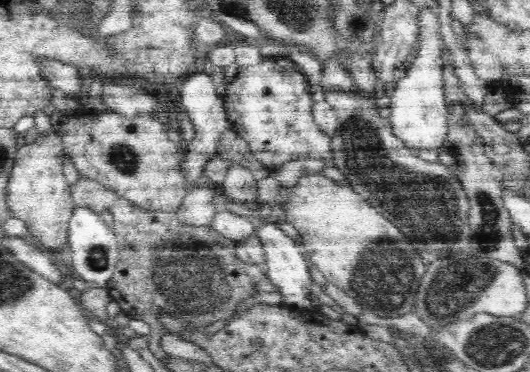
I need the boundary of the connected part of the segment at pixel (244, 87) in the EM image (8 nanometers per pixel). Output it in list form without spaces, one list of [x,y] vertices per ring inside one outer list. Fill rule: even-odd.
[[[285,55],[263,57],[258,64],[239,67],[235,77],[225,88],[221,103],[226,110],[232,130],[246,140],[250,152],[267,169],[282,166],[288,160],[310,157],[317,157],[318,160],[324,160],[328,166],[335,166],[334,162],[331,162],[331,136],[322,132],[313,119],[315,102],[310,97],[309,88],[308,79],[297,68],[297,63]]]

